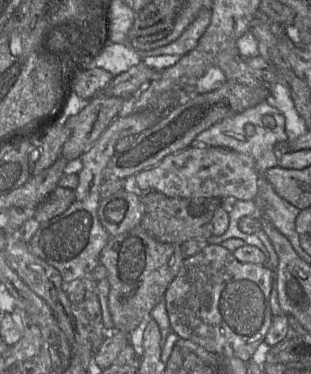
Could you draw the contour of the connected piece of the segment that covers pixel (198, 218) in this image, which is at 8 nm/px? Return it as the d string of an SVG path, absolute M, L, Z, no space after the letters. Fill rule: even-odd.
M156 191L141 194L141 201L144 214L139 225L157 241L178 245L193 239L208 240L213 234L214 213L222 206L216 197L172 198Z

